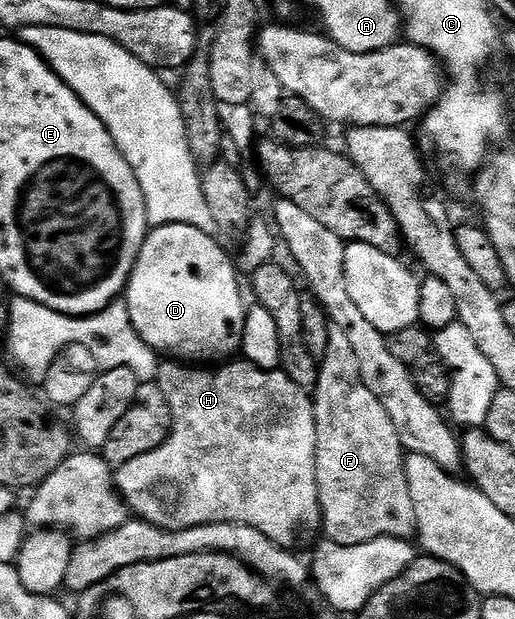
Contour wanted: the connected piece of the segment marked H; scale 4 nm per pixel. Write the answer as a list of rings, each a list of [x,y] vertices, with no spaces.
[[[242,358],[232,359],[222,366],[188,366],[183,362],[163,362],[159,366],[157,377],[159,389],[171,404],[171,434],[157,450],[141,454],[133,458],[133,462],[118,465],[115,472],[115,486],[119,495],[127,503],[128,509],[138,519],[164,528],[170,532],[189,530],[197,526],[209,526],[229,522],[253,526],[253,530],[261,530],[265,538],[277,542],[283,548],[291,548],[298,536],[306,532],[319,532],[323,523],[323,511],[319,509],[319,491],[317,490],[317,422],[315,421],[315,402],[308,389],[297,386],[281,370],[262,372],[257,366],[248,364]]]

